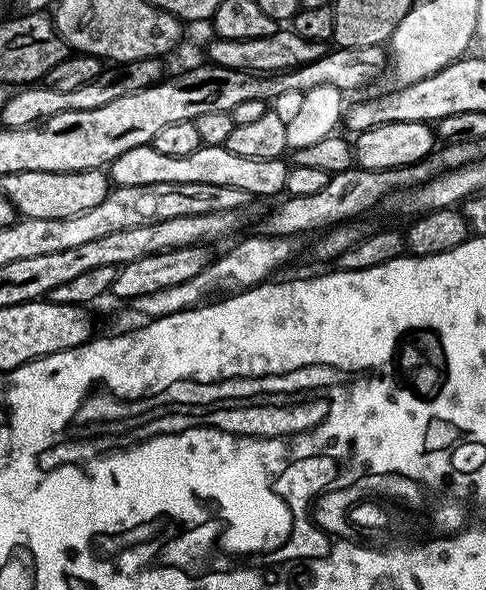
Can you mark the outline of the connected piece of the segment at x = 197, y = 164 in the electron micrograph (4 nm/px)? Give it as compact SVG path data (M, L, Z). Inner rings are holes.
M150 144L137 146L133 150L125 150L109 166L109 179L112 185L149 186L165 182L210 182L213 186L237 186L237 190L245 190L248 197L275 196L283 192L287 177L288 161L280 158L241 158L241 154L233 154L224 146L208 148L201 146L193 150L193 154L185 154L185 158L168 158L160 154Z

